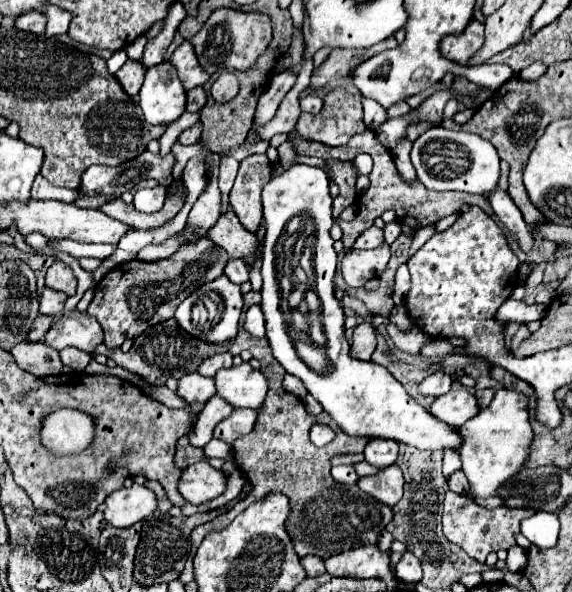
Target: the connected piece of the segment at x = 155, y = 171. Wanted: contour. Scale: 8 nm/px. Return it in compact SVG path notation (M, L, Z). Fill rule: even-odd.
M144 151L136 159L116 167L92 165L82 175L80 191L84 195L122 195L142 179L156 179L160 185L168 187L172 183L174 161L174 153L162 157Z

